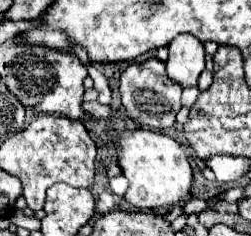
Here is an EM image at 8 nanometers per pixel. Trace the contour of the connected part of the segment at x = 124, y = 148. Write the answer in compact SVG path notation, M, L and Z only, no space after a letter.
M135 129L127 131L119 141L119 165L123 175L129 179L129 189L125 199L139 209L161 209L173 205L185 205L191 195L193 185L193 169L189 165L189 157L185 155L181 143L175 139L147 131Z

